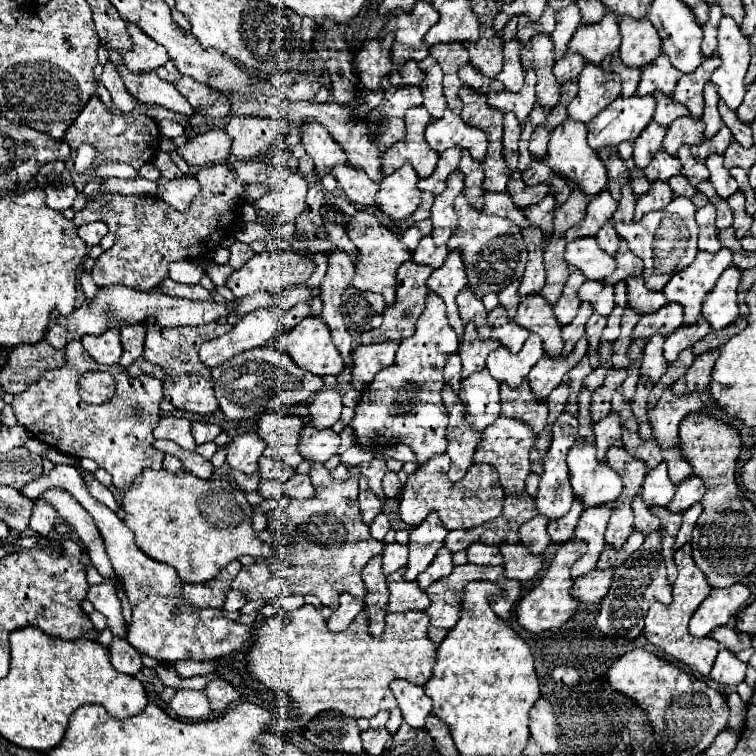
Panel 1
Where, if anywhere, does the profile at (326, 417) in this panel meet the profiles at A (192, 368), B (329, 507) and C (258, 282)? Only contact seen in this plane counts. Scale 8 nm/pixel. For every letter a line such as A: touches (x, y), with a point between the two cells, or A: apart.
A: apart
B: apart
C: apart

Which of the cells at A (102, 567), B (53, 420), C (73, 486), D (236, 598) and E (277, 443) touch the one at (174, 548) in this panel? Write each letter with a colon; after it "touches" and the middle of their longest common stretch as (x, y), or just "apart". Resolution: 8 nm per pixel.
A: apart
B: touches (142, 472)
C: touches (148, 555)
D: apart
E: apart

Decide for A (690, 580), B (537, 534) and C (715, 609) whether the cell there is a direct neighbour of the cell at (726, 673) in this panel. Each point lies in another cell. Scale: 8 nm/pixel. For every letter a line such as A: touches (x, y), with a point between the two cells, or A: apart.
A: touches (714, 662)
B: apart
C: apart

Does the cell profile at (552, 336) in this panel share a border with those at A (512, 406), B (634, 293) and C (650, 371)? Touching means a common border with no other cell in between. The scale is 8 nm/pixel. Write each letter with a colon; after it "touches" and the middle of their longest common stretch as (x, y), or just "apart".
A: apart
B: apart
C: apart

